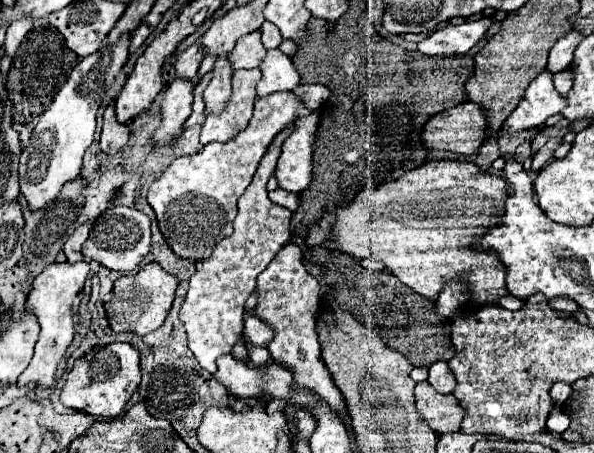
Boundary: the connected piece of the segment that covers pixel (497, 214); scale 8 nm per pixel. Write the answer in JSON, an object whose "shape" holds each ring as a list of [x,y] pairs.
{"shape":[[[430,161],[404,173],[400,179],[382,183],[376,189],[360,191],[346,207],[326,209],[322,219],[308,225],[308,235],[304,241],[308,249],[324,245],[328,249],[340,249],[344,253],[350,253],[358,259],[382,261],[386,269],[390,269],[390,273],[394,273],[404,285],[432,301],[436,301],[444,285],[442,281],[464,275],[472,289],[472,305],[492,305],[508,293],[504,279],[506,269],[496,253],[474,251],[470,245],[482,233],[486,233],[486,229],[492,229],[496,223],[500,223],[506,191],[506,181],[502,177],[482,173],[470,161]]]}

